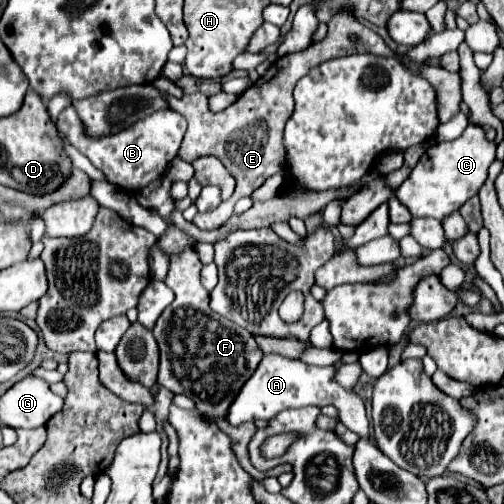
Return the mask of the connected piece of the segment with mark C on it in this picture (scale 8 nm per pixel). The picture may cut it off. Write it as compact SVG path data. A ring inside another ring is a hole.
M470 124L456 140L438 142L426 150L410 176L396 190L396 198L416 218L436 218L444 222L452 212L478 194L488 178L488 166L496 158L496 142L488 140L482 126Z

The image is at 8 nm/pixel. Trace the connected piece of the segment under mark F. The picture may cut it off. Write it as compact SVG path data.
M186 248L182 254L172 256L170 260L170 270L164 284L174 292L174 302L162 312L162 316L158 318L152 330L160 346L158 384L168 388L174 394L186 394L188 398L194 400L196 408L202 414L208 414L210 418L214 418L218 426L232 438L232 448L242 468L250 476L264 480L268 476L280 476L282 472L290 472L292 470L290 464L280 464L268 472L256 470L248 454L248 444L250 444L250 438L256 434L256 426L242 424L234 428L224 420L230 402L234 400L238 390L244 386L246 378L254 374L264 354L258 348L254 336L246 328L230 320L224 320L220 314L210 310L208 292L200 284L200 270L202 270L202 264L198 260L198 254L192 248Z

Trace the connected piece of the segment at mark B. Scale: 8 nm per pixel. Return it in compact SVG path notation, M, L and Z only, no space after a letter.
M71 105L60 112L56 124L58 124L60 134L66 136L66 140L76 150L80 150L96 168L100 168L108 176L108 182L112 182L114 186L120 186L128 192L136 192L136 190L148 186L152 180L160 178L166 172L170 160L178 154L180 142L186 134L186 118L174 110L154 112L154 114L146 116L144 120L138 120L126 130L122 130L118 134L102 136L102 138L86 136L84 124Z

